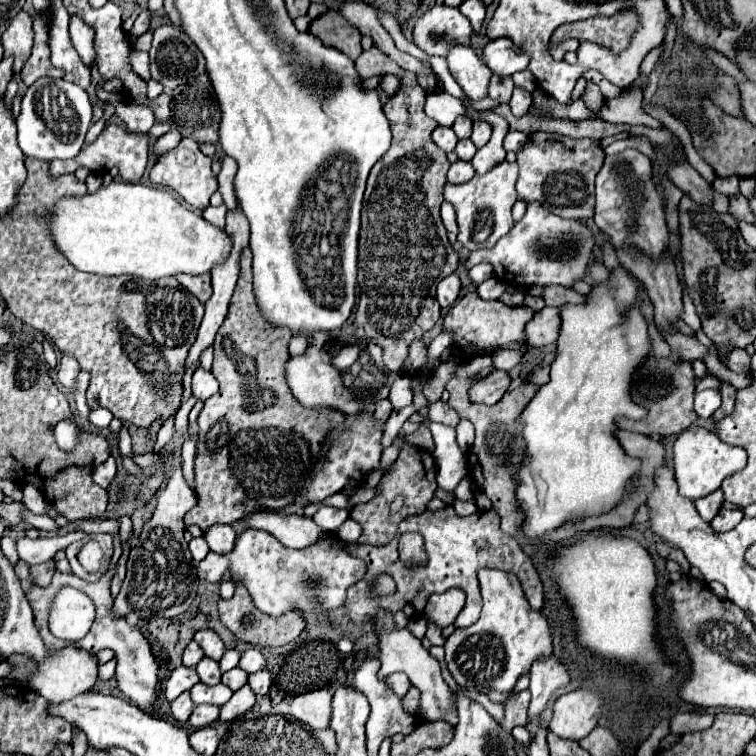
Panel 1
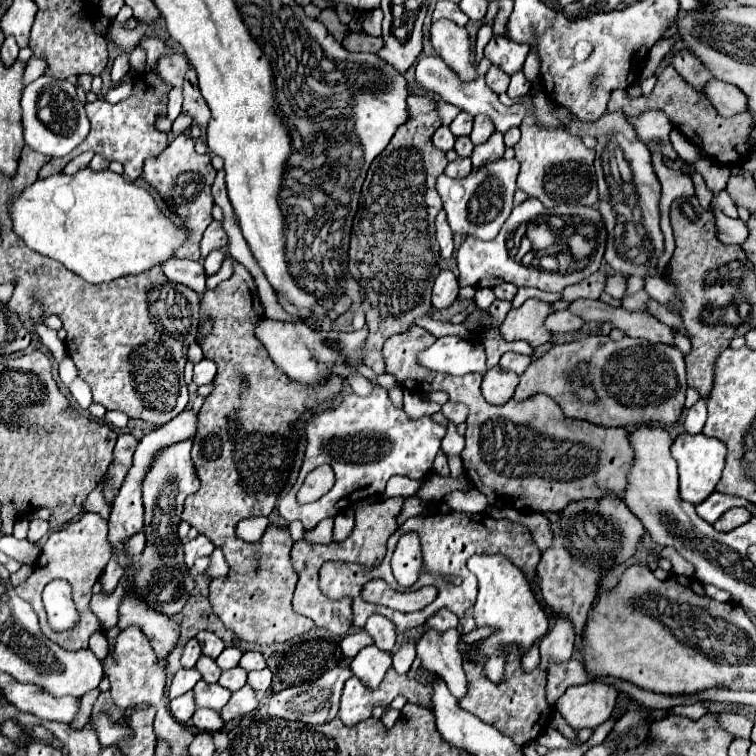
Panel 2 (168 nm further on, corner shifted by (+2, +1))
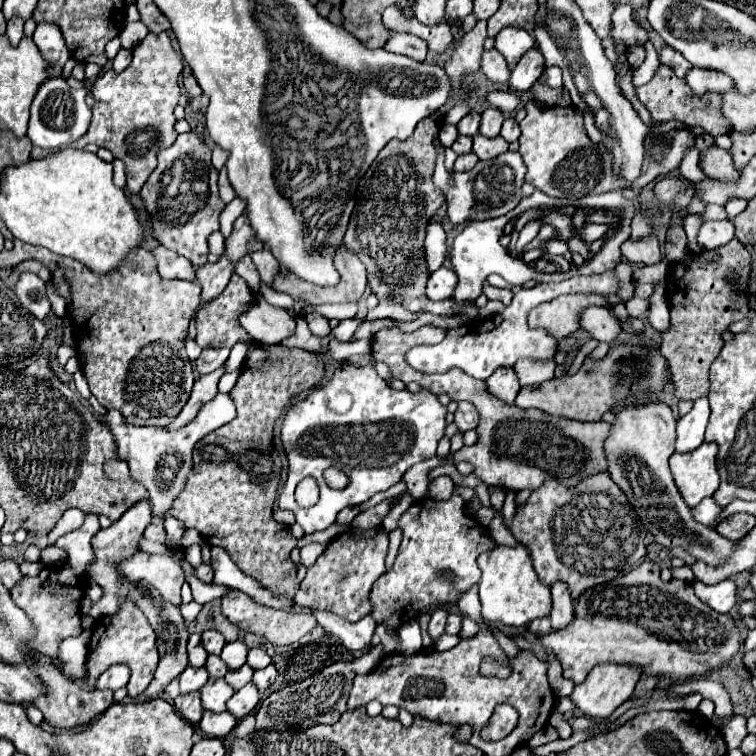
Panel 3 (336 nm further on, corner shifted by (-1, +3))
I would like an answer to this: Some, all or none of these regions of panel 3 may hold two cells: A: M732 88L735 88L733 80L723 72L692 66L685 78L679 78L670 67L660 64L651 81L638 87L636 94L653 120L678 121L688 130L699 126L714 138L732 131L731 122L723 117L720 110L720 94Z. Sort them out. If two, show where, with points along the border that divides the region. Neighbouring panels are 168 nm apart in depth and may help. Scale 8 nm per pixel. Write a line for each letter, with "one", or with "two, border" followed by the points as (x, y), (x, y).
A: two, border (684, 78), (686, 84), (697, 94), (703, 94), (708, 90), (720, 93)

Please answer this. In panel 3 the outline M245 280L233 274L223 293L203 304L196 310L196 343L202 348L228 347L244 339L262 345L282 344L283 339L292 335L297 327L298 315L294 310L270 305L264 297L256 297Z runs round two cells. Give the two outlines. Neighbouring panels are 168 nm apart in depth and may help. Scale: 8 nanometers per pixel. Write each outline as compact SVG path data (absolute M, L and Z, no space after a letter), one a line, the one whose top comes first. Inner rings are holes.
M233 274L227 287L225 287L223 293L217 299L203 304L196 310L197 337L195 337L195 340L198 345L202 348L232 348L239 341L244 341L244 339L250 341L248 333L245 332L238 321L239 316L246 312L249 307L252 307L254 301L256 301L256 294L247 284L239 275Z
M256 297L252 307L239 316L238 321L248 333L250 341L262 345L282 344L297 327L294 310L270 305L264 297Z

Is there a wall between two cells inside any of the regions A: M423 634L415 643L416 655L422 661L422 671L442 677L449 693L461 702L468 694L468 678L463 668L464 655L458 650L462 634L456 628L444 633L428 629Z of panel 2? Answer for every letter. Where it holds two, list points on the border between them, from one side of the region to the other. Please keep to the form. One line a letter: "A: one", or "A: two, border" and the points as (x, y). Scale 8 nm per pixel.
A: one

